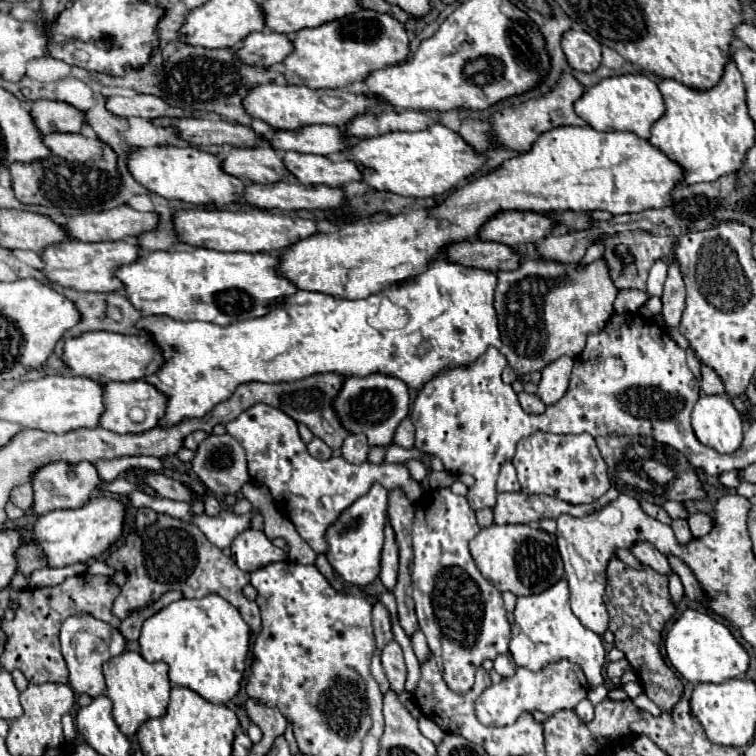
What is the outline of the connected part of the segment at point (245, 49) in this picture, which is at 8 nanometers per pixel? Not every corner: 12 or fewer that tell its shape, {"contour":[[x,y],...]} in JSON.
{"contour":[[254,32],[238,48],[244,64],[280,64],[294,46],[286,34]]}

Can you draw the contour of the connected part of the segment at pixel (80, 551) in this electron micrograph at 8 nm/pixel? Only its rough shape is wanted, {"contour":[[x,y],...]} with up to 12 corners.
{"contour":[[98,496],[32,528],[50,568],[100,558],[126,506]]}

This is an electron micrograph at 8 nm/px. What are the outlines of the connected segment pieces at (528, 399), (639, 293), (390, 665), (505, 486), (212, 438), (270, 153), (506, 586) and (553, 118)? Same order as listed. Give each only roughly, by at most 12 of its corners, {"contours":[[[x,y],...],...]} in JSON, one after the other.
{"contours":[[[520,392],[518,400],[530,414],[540,414],[546,404],[538,394]],[[620,290],[616,312],[636,312],[646,300],[644,290]],[[394,640],[382,650],[382,668],[390,688],[402,694],[406,664]],[[506,462],[498,476],[498,492],[520,490],[516,470]],[[208,434],[192,470],[216,498],[250,480],[246,452],[230,434]],[[270,146],[232,148],[222,168],[258,184],[290,178]],[[492,524],[470,554],[500,592],[538,594],[564,576],[554,538]],[[568,72],[550,94],[464,120],[462,138],[526,152],[542,132],[584,126],[574,112],[582,84]]]}

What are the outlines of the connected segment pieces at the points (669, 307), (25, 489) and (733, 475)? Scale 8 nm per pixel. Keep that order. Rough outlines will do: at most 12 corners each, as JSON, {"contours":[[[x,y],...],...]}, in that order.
{"contours":[[[678,264],[668,268],[662,322],[678,328],[684,314],[684,282]],[[16,486],[10,502],[22,510],[32,508],[32,486]],[[726,472],[720,482],[728,488],[738,488],[742,482],[742,472]]]}

